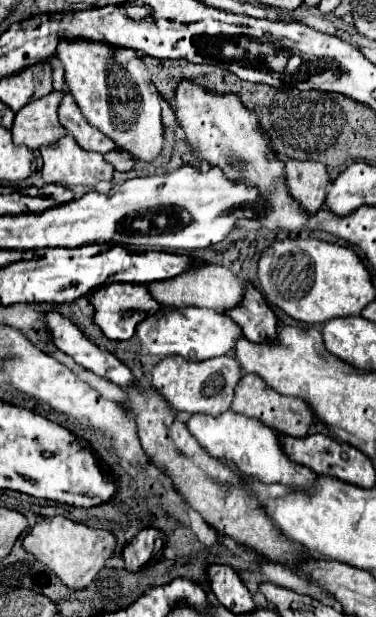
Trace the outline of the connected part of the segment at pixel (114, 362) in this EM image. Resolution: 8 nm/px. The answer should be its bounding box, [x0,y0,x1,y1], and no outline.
[46,312,134,388]

